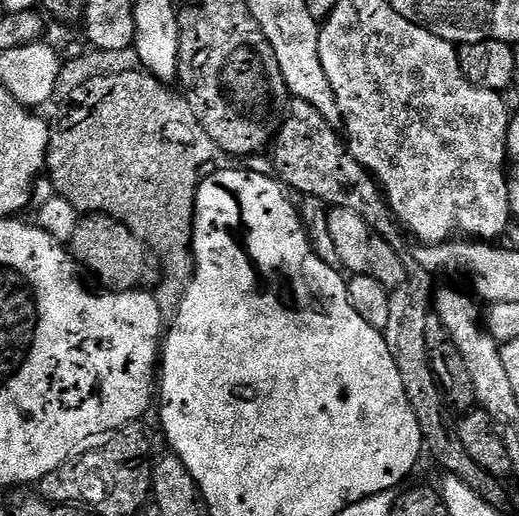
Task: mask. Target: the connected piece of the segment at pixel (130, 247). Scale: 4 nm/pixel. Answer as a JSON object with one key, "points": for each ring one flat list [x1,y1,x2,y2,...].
{"points":[[86,214,78,217,77,227,71,241,73,261,78,267,90,270,104,289,109,292,136,290,144,287,145,281,152,276,153,254,122,222,116,222,105,214]]}

